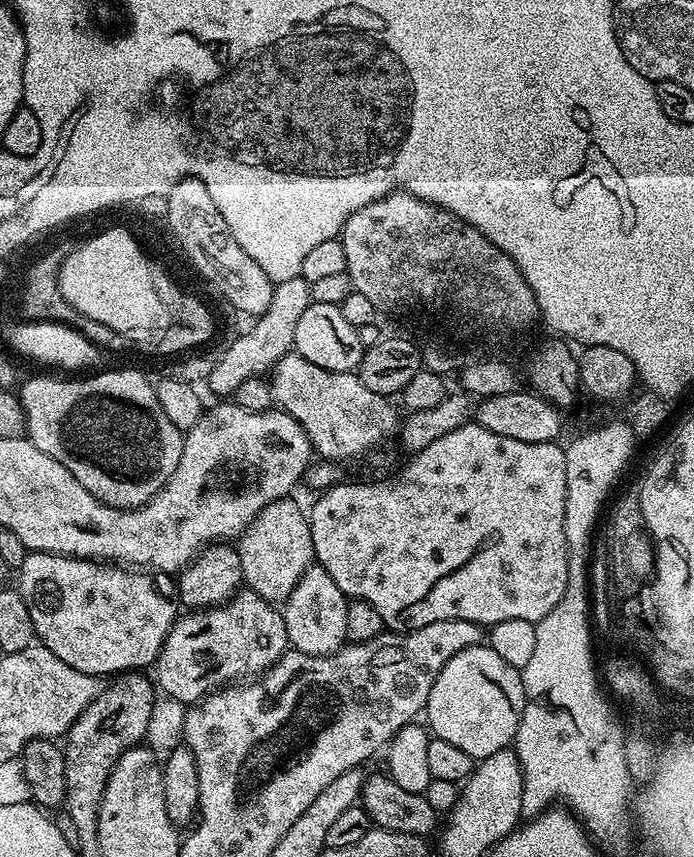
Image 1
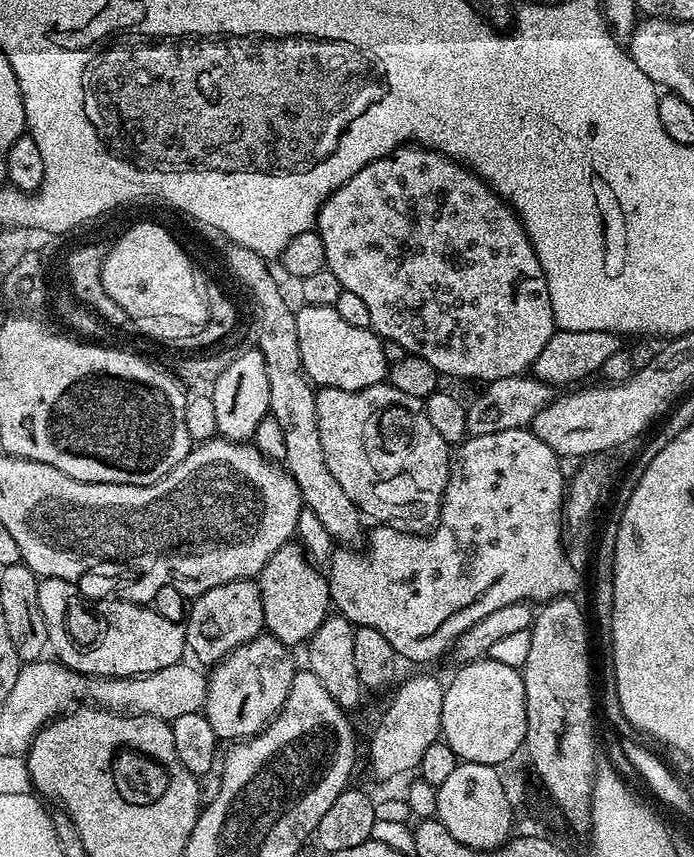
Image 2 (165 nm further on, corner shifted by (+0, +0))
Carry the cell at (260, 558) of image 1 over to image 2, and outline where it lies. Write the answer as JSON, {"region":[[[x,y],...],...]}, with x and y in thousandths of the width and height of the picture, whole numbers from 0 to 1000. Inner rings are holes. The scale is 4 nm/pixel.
{"region":[[[416,632],[395,642],[395,651],[375,666],[372,680],[385,741],[416,754],[442,753],[452,735],[476,718],[471,671],[444,652],[431,634]]]}

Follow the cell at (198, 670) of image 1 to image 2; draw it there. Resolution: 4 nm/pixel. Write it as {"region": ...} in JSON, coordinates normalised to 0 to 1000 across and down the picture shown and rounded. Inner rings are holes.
{"region":[[[376,740],[359,751],[343,754],[304,781],[297,834],[318,865],[359,863],[386,848],[386,844],[403,832],[429,783],[421,761],[422,757],[401,749],[401,744]]]}

